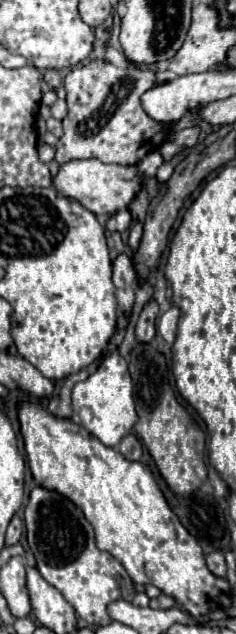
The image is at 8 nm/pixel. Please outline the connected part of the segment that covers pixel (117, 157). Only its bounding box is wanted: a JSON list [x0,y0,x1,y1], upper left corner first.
[56,59,172,165]

